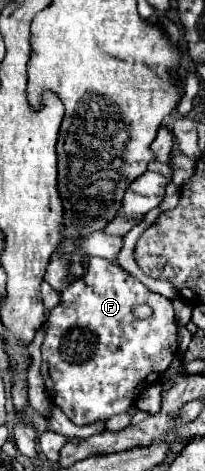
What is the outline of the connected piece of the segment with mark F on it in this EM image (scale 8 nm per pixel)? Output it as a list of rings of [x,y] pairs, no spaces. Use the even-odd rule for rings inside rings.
[[[90,257],[88,263],[86,277],[64,287],[58,307],[46,315],[40,367],[52,403],[76,425],[88,425],[98,419],[106,421],[112,415],[126,411],[138,399],[142,389],[164,375],[178,351],[178,323],[170,299],[148,291],[136,277],[106,259]],[[136,303],[148,303],[154,313],[148,319],[136,319],[132,315],[132,305]]]

